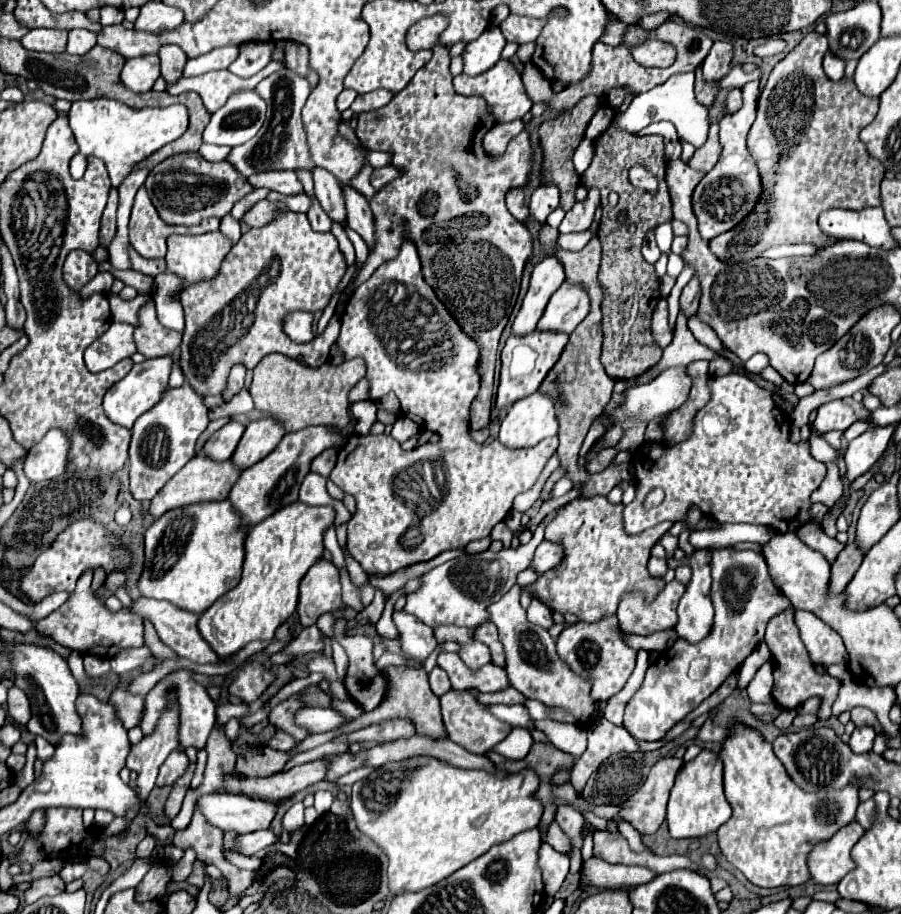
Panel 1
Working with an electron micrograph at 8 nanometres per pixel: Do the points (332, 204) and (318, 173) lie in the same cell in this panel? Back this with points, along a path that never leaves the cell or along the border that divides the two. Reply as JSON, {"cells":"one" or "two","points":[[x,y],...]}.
{"cells":"one","points":[[333,203],[330,183]]}

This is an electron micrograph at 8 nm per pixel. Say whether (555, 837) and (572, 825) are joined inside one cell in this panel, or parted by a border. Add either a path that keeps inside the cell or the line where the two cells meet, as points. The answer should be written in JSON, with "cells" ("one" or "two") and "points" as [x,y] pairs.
{"cells":"two","points":[[554,821],[561,825],[564,833],[572,840],[570,857]]}

